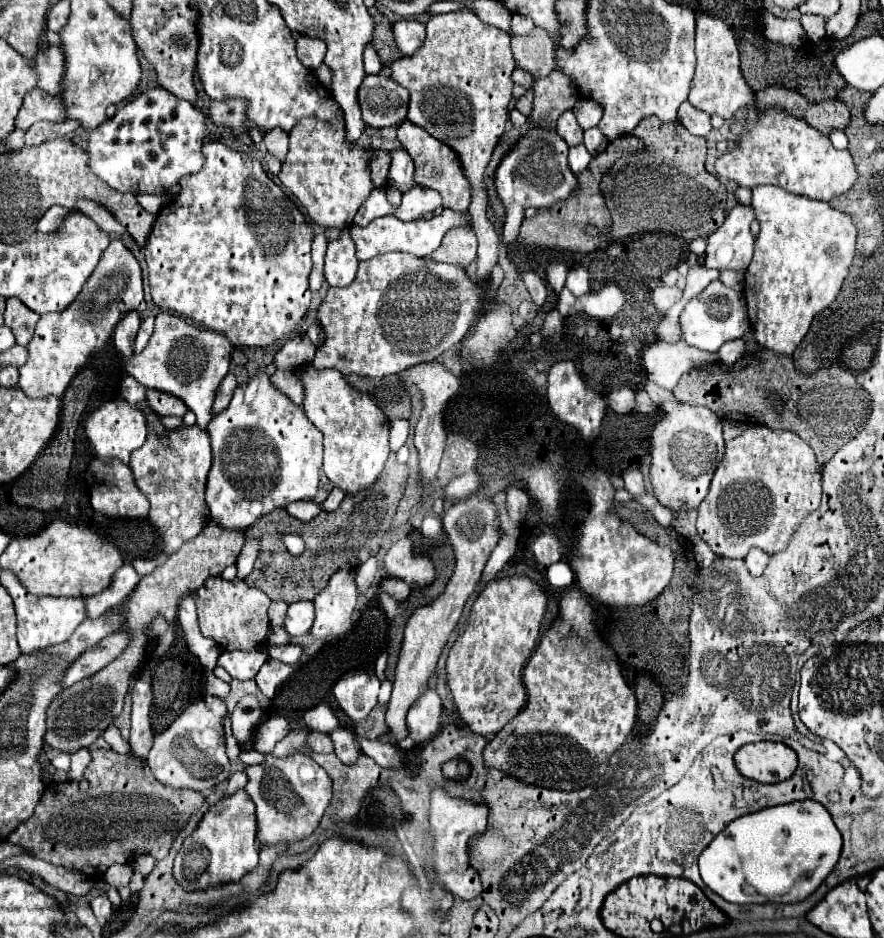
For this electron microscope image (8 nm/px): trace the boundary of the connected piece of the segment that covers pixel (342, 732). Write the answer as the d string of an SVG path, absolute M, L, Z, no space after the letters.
M336 728L332 734L330 734L332 742L334 742L334 748L336 748L336 756L342 760L342 764L346 766L352 766L358 756L360 756L360 746L358 746L358 740L356 736L346 730L346 728Z

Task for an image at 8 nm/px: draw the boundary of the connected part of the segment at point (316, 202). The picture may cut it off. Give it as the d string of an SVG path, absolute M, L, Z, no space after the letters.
M302 118L290 132L290 152L278 174L280 182L300 200L308 216L330 228L350 228L352 220L370 194L368 150L362 146L346 146L344 118L334 122L320 122L316 118Z

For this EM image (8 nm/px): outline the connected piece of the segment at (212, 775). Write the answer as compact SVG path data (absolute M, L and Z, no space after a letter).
M204 696L190 704L162 734L154 738L154 746L148 754L148 766L156 780L172 788L210 790L232 774L230 758L226 756L226 734L224 718L228 716L226 702L216 696Z

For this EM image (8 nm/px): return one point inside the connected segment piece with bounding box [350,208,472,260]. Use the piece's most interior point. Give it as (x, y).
(387, 234)

